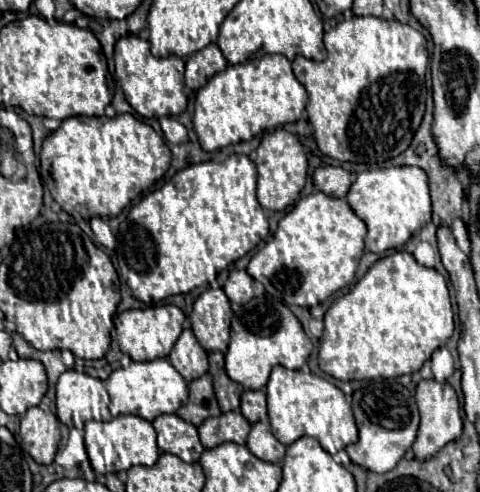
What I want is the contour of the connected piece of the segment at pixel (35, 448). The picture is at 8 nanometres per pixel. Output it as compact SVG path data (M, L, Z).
M40 406L30 408L20 420L20 440L38 464L52 464L60 442L58 418Z

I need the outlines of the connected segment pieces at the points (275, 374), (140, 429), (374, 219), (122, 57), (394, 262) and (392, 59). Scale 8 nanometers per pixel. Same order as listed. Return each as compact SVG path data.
M274 366L270 372L270 380L266 384L266 396L272 434L284 446L290 446L300 436L312 436L322 444L326 452L336 454L338 450L346 448L358 438L352 408L346 402L344 392L332 382L324 380L322 376L302 370L288 370L284 366Z
M122 414L110 422L87 421L84 427L84 441L90 464L97 475L128 470L130 466L154 466L160 450L156 446L154 426L132 414Z
M394 166L364 170L356 176L346 196L352 210L366 222L366 250L386 252L404 246L416 228L422 228L432 218L432 204L428 192L428 176L418 166Z
M124 36L116 42L114 50L116 76L122 84L126 100L130 106L144 118L162 118L162 116L178 116L186 110L186 94L184 94L184 60L178 56L156 58L150 54L148 40L138 36Z
M394 252L370 266L354 288L326 310L318 354L320 370L336 380L396 378L418 372L432 352L452 336L452 316L444 276L420 266L410 252Z
M352 16L350 20L338 22L330 32L324 34L324 46L328 50L326 60L314 62L304 56L296 56L292 62L294 76L308 92L306 112L320 152L340 162L358 164L380 164L402 154L410 146L410 140L418 130L426 109L424 77L429 60L426 38L412 26L398 20Z

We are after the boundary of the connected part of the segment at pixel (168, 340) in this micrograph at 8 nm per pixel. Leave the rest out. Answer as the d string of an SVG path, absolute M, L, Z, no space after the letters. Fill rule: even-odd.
M174 304L140 308L140 310L126 310L117 314L114 326L120 350L130 354L136 362L148 362L148 358L166 358L168 350L172 350L176 338L182 332L184 312Z

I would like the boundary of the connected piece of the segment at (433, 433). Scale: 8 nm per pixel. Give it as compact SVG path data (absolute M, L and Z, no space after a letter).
M420 380L420 384L416 386L416 404L420 408L420 428L412 444L412 450L418 460L424 460L436 454L436 450L444 448L448 442L456 440L462 434L462 418L460 418L458 396L448 382Z

